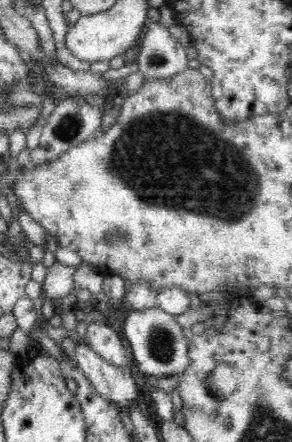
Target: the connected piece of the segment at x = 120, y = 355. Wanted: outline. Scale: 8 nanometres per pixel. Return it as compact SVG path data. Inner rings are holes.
M89 322L84 338L102 359L113 366L117 368L131 366L132 355L127 349L122 335L110 328L108 324Z

